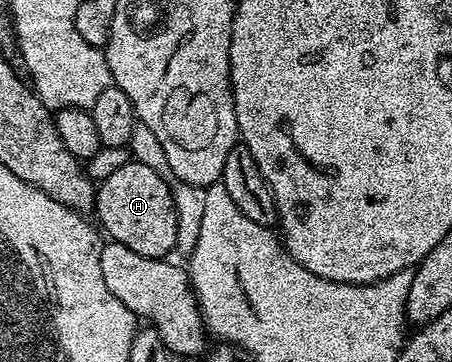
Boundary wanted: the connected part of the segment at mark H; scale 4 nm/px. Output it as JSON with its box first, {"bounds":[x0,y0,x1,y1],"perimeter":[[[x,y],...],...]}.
{"bounds":[93,159,177,258],"perimeter":[[[133,159],[108,175],[97,186],[93,207],[99,223],[106,228],[105,236],[124,243],[124,247],[132,247],[136,255],[165,258],[173,254],[177,243],[177,215],[170,186],[156,171]]]}

